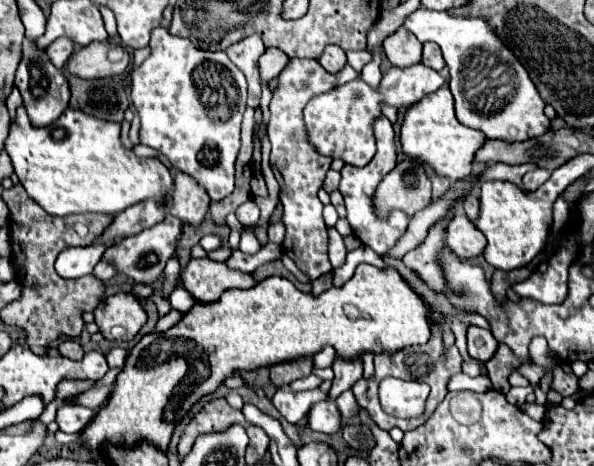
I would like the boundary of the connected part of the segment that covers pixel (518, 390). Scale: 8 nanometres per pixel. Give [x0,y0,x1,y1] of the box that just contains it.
[508,385,534,406]

